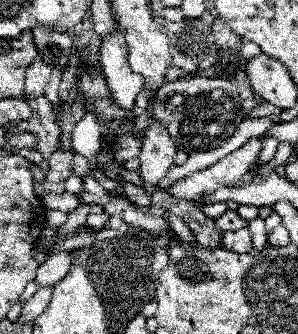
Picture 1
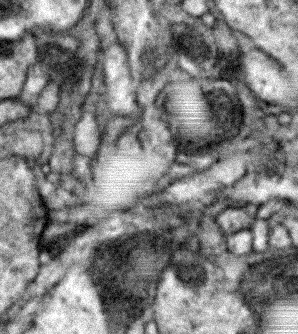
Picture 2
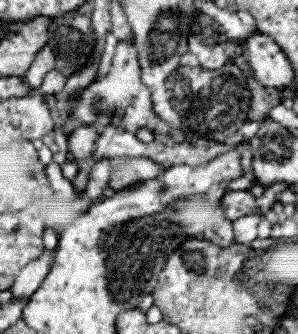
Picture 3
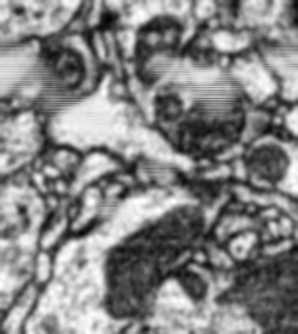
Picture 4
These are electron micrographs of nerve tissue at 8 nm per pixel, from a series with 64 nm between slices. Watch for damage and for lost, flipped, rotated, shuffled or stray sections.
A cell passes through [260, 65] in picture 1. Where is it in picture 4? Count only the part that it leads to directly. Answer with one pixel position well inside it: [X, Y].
[258, 81]

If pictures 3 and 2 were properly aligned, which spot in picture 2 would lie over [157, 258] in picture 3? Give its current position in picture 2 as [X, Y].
[153, 276]

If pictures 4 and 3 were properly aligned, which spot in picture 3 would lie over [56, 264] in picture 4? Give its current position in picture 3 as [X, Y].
[60, 243]

